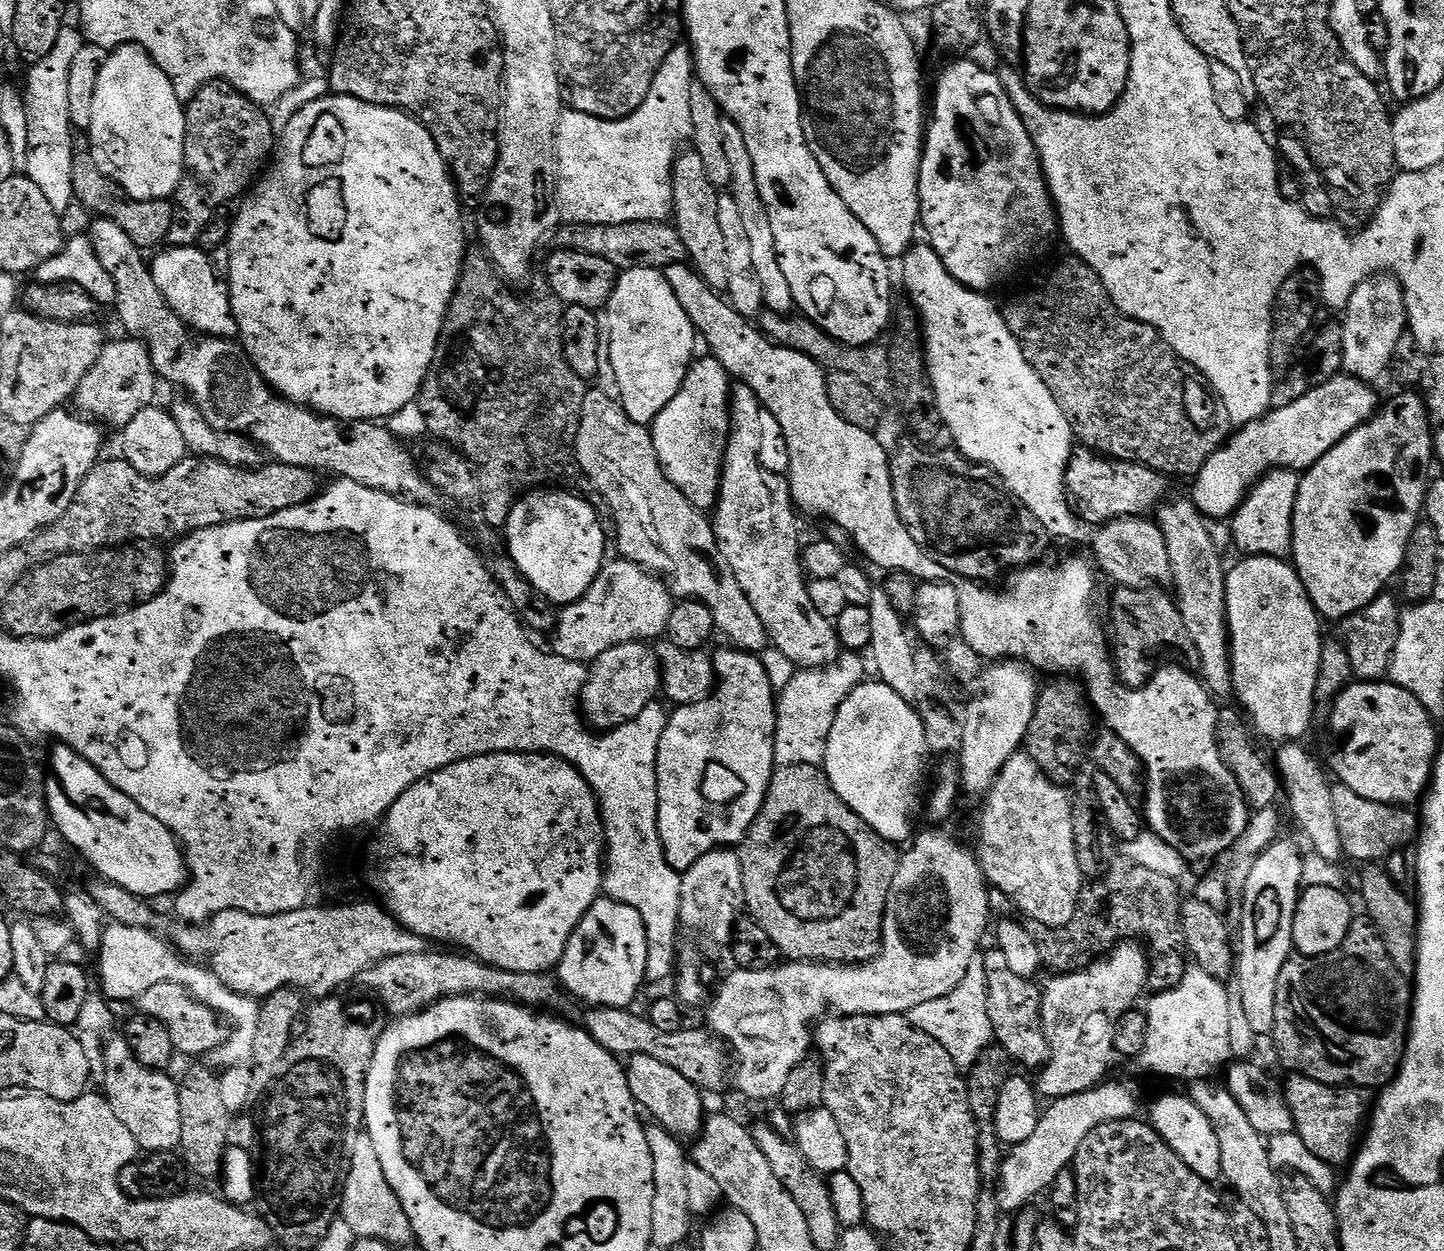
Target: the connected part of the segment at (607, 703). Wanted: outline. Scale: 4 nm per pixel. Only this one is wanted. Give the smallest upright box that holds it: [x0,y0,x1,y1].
[580,643,661,732]

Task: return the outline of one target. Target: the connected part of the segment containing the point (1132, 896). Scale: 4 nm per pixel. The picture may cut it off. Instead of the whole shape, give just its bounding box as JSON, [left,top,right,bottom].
[1108,866,1186,992]

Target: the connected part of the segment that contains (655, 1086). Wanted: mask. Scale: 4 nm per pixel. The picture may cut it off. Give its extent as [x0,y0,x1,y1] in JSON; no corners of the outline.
[626,1056,706,1142]

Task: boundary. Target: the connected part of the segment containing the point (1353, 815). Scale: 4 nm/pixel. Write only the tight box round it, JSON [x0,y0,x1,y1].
[1332,783,1420,864]

